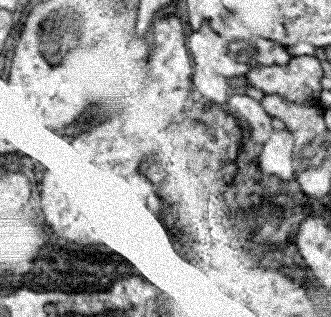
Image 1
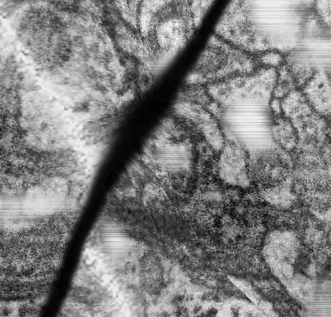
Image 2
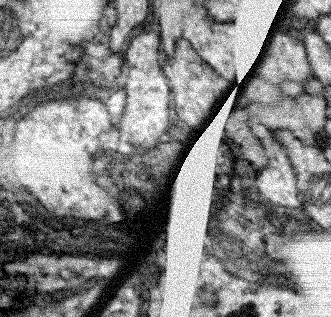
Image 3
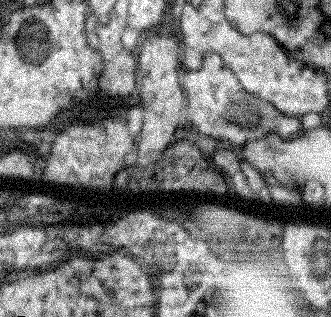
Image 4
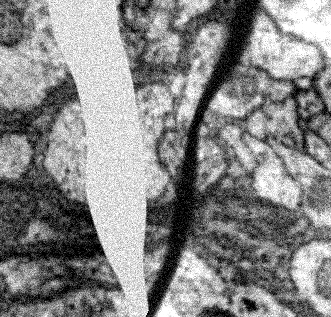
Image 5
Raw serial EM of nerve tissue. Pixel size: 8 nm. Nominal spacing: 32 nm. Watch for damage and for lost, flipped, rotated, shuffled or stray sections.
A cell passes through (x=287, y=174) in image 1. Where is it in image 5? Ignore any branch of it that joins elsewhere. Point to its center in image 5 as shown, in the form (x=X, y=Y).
(x=276, y=186)

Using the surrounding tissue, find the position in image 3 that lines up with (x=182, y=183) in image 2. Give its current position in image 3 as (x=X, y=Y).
(x=216, y=202)

